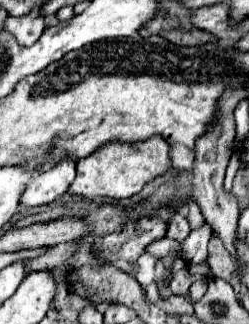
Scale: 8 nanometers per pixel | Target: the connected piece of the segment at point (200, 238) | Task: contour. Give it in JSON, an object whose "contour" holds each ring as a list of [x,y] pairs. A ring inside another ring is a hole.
{"contour":[[[206,225],[206,227],[200,227],[196,231],[190,231],[190,235],[186,237],[186,241],[182,243],[184,245],[184,251],[182,251],[182,257],[190,263],[190,265],[200,265],[206,257],[208,257],[208,241],[212,237],[212,229]]]}

